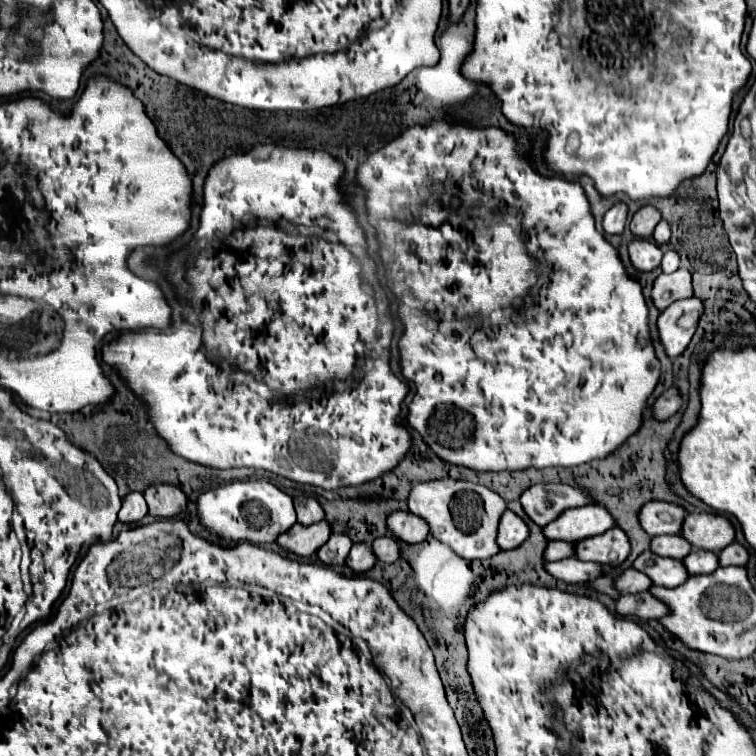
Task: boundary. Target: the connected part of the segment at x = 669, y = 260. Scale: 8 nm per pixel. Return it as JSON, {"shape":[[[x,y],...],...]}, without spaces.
{"shape":[[[666,250],[660,268],[662,268],[662,272],[666,272],[666,274],[678,270],[678,268],[680,268],[680,254],[678,254],[676,250]]]}

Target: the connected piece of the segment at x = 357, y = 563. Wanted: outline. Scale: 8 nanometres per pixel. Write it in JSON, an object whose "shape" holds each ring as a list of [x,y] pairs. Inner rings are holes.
{"shape":[[[364,542],[354,544],[350,550],[350,556],[346,560],[346,564],[356,572],[368,572],[376,562],[378,562],[378,558],[376,558],[372,546],[364,544]]]}

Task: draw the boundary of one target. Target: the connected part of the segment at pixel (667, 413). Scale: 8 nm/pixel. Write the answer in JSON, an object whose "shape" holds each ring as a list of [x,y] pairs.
{"shape":[[[668,388],[666,392],[662,392],[662,396],[656,400],[654,404],[654,416],[658,420],[668,420],[670,416],[674,416],[682,406],[682,394],[678,388]]]}

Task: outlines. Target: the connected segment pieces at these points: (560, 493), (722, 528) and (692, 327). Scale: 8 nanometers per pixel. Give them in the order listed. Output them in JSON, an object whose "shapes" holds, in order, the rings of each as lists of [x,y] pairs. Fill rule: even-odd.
{"shapes":[[[[534,484],[520,496],[520,504],[538,526],[546,526],[564,510],[596,504],[596,500],[586,488],[568,484]]],[[[688,514],[682,536],[690,540],[694,548],[720,552],[736,540],[736,528],[726,516],[720,514]]],[[[696,296],[678,300],[660,314],[658,332],[666,348],[666,354],[670,358],[676,358],[686,350],[698,328],[698,320],[702,314],[704,314],[704,304]]]]}

